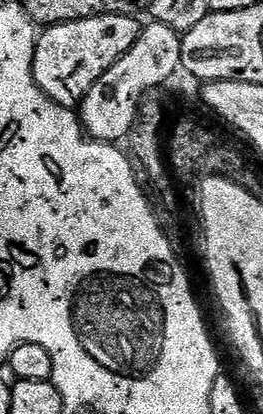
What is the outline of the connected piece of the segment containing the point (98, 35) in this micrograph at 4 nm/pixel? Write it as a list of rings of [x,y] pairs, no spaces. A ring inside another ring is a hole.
[[[97,16],[93,20],[77,20],[76,22],[60,22],[57,26],[48,26],[38,35],[35,44],[35,59],[33,60],[33,72],[39,87],[46,92],[47,97],[52,98],[57,104],[69,106],[72,108],[78,107],[82,103],[83,98],[89,92],[89,88],[93,88],[93,84],[97,84],[97,80],[101,80],[101,76],[105,71],[113,65],[121,56],[125,56],[135,46],[135,41],[139,39],[141,22],[139,18],[130,18],[129,16]]]

